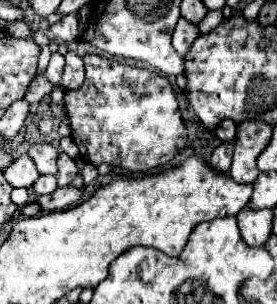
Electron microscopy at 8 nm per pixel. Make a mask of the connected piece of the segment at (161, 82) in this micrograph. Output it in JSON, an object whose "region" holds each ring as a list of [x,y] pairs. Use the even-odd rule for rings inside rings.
{"region":[[[85,55],[85,83],[75,91],[65,91],[65,111],[69,117],[71,137],[79,147],[81,159],[91,165],[109,163],[113,167],[129,169],[129,171],[149,171],[161,167],[171,161],[185,145],[187,145],[187,129],[181,119],[181,111],[177,105],[175,91],[167,77],[159,75],[151,69],[141,69],[133,65],[119,63],[113,57],[101,55]]]}

